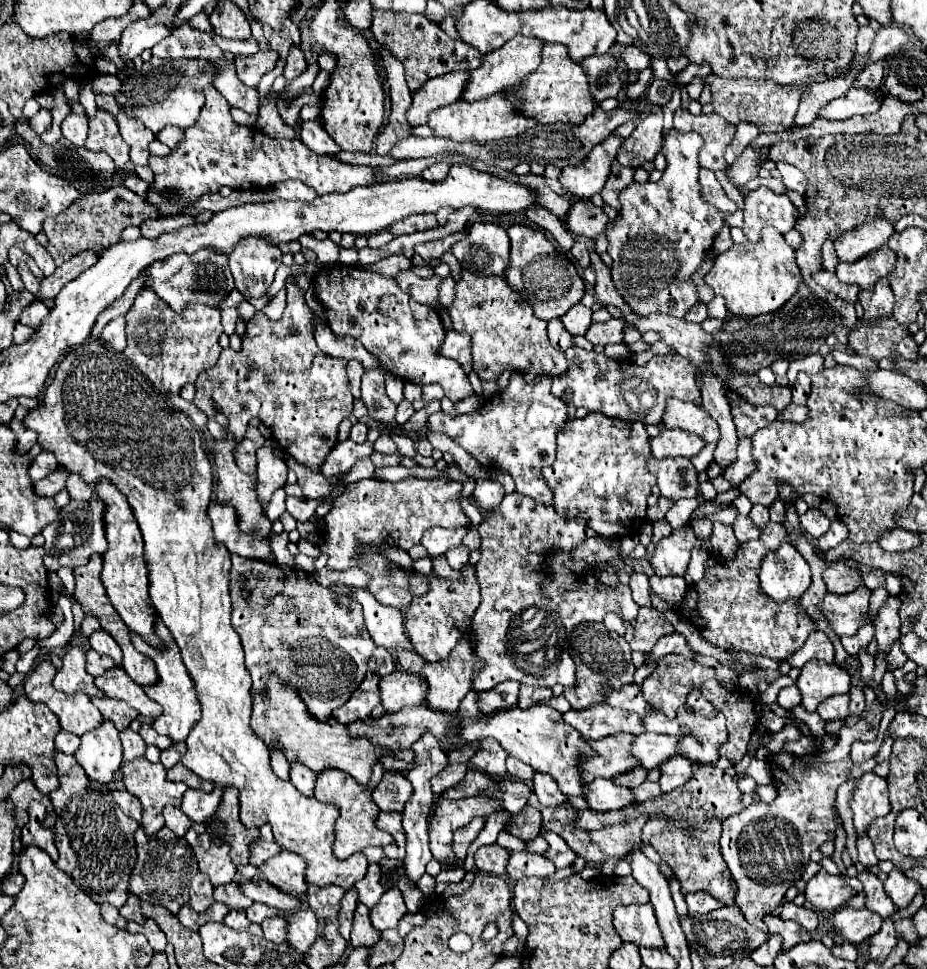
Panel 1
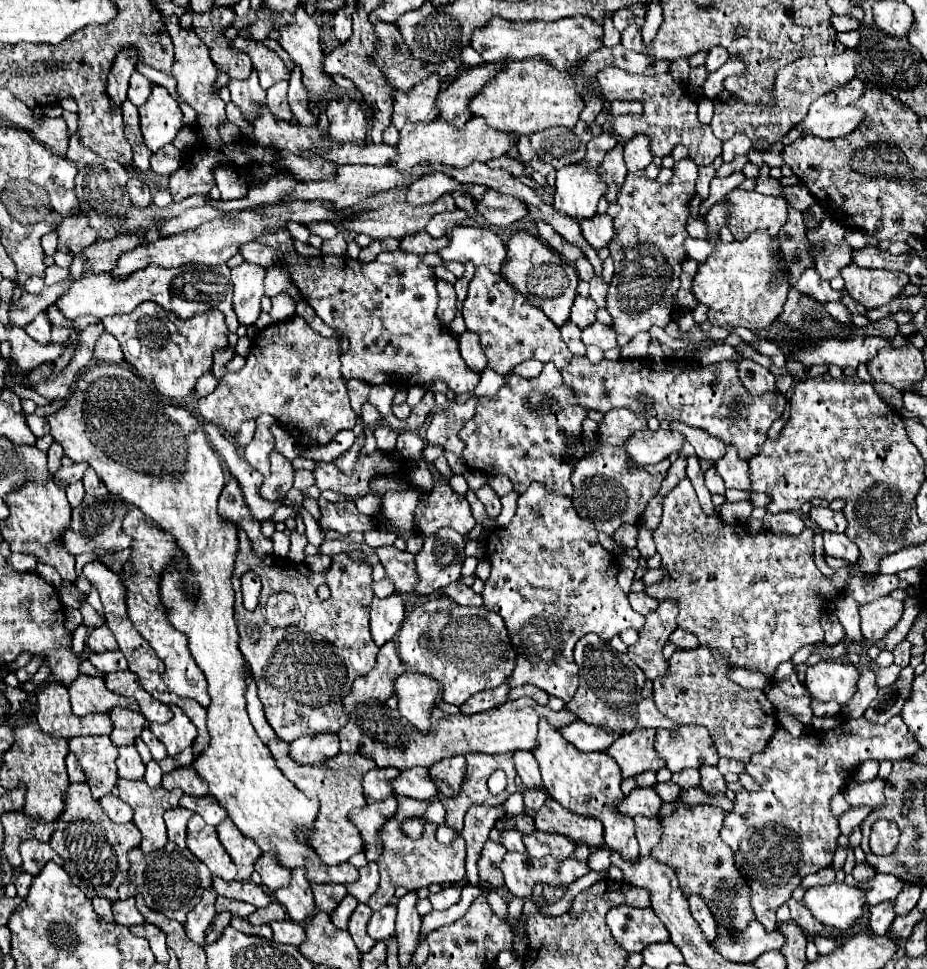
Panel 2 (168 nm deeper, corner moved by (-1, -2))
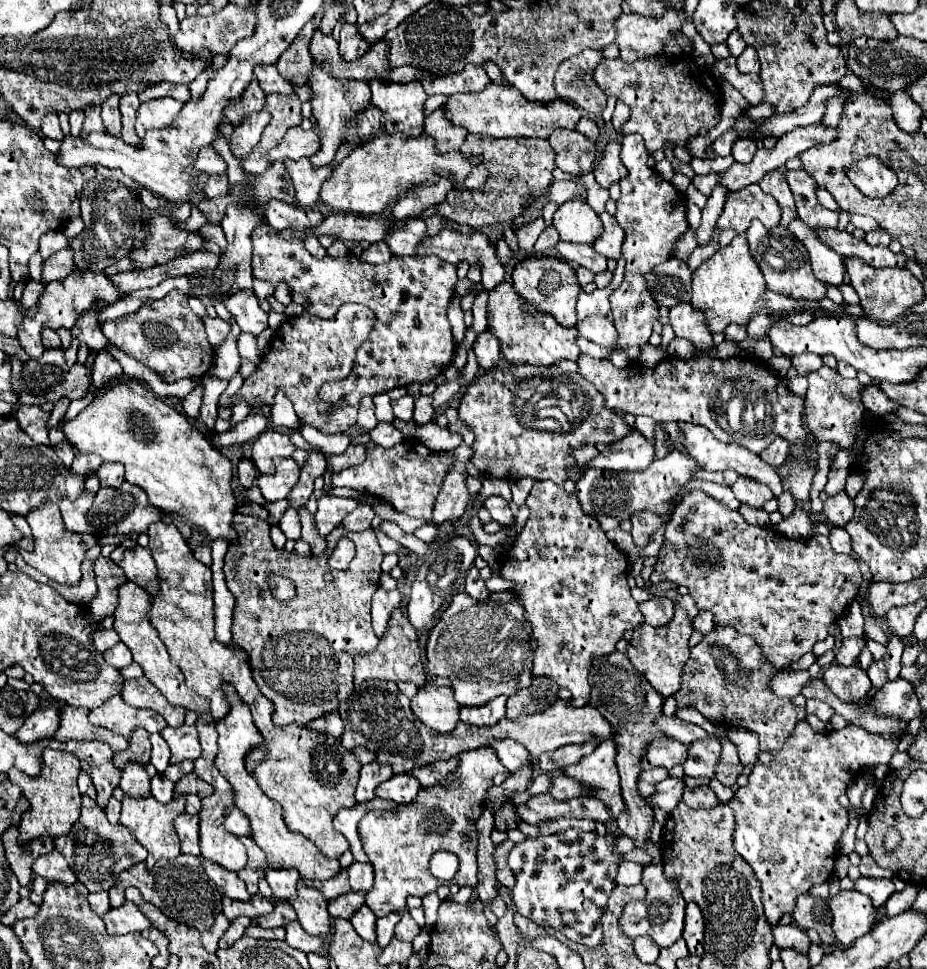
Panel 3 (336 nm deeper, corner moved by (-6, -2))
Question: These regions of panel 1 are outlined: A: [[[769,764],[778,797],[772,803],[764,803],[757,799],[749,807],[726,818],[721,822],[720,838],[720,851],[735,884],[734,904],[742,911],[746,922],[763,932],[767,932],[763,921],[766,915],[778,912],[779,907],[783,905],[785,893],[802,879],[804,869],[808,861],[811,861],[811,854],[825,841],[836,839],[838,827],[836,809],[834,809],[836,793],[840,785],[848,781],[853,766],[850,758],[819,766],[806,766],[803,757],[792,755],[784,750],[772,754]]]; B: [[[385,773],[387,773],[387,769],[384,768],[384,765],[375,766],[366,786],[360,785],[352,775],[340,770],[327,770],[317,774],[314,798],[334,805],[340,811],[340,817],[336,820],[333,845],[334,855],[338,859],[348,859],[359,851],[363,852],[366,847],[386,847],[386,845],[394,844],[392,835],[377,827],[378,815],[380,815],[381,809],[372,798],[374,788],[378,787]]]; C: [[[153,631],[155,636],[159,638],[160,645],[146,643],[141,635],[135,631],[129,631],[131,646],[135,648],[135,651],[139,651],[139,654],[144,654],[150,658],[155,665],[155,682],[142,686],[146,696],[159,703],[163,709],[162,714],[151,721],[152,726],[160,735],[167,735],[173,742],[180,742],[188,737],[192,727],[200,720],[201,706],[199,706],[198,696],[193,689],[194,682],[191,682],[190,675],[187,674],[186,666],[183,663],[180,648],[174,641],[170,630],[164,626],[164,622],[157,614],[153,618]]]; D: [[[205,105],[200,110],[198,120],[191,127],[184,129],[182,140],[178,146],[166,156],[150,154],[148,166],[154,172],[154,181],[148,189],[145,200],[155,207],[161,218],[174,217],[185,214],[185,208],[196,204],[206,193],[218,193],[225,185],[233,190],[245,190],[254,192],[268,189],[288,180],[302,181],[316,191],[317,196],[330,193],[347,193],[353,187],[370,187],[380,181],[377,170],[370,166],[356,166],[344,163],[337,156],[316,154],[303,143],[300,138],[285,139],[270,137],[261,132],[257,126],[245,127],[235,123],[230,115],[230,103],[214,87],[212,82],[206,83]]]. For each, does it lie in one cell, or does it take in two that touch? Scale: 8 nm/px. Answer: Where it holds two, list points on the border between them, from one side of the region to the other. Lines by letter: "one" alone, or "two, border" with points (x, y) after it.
A: one
B: one
C: one
D: one

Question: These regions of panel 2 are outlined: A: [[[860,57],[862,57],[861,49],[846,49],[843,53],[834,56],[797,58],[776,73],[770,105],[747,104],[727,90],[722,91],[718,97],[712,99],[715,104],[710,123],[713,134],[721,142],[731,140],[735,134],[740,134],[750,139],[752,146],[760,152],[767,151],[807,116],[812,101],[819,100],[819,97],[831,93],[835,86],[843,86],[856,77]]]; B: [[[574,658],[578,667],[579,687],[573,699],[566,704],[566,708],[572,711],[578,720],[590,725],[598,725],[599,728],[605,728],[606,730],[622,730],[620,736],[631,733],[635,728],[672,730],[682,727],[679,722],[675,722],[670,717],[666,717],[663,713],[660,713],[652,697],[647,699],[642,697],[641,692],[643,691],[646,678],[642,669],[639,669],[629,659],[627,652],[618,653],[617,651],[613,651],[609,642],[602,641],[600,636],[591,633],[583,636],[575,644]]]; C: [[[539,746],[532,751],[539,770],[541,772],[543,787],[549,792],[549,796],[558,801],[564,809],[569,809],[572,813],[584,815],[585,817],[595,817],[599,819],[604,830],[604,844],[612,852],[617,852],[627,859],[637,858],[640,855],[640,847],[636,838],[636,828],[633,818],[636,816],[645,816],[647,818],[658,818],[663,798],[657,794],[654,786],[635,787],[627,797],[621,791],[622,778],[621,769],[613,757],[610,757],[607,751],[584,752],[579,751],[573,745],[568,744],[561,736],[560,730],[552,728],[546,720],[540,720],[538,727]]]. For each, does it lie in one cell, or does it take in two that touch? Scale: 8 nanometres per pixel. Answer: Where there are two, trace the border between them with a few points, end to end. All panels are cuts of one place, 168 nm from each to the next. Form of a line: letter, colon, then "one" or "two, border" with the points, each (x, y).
A: one
B: two, border (644, 698), (636, 705), (637, 727)
C: two, border (625, 798), (616, 805), (616, 808), (621, 813), (627, 814), (632, 818)

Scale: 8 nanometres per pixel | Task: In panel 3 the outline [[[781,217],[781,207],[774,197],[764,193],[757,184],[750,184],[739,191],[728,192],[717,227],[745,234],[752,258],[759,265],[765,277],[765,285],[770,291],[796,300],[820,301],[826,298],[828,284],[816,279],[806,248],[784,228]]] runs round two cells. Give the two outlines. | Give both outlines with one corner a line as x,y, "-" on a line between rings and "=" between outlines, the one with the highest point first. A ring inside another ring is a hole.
750,184
739,191
728,192
717,227
746,234
752,221
758,220
770,230
781,225
781,217
781,207
774,197
764,193
757,184
=
752,221
745,240
748,240
752,258
759,265
765,277
765,285
770,291
796,300
820,301
826,298
828,284
816,279
806,248
782,224
768,230
762,222

